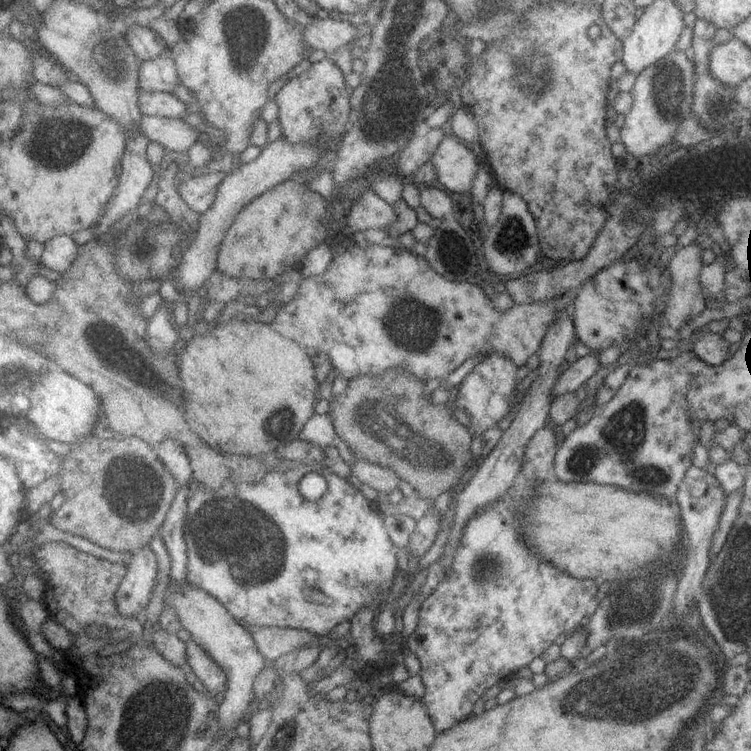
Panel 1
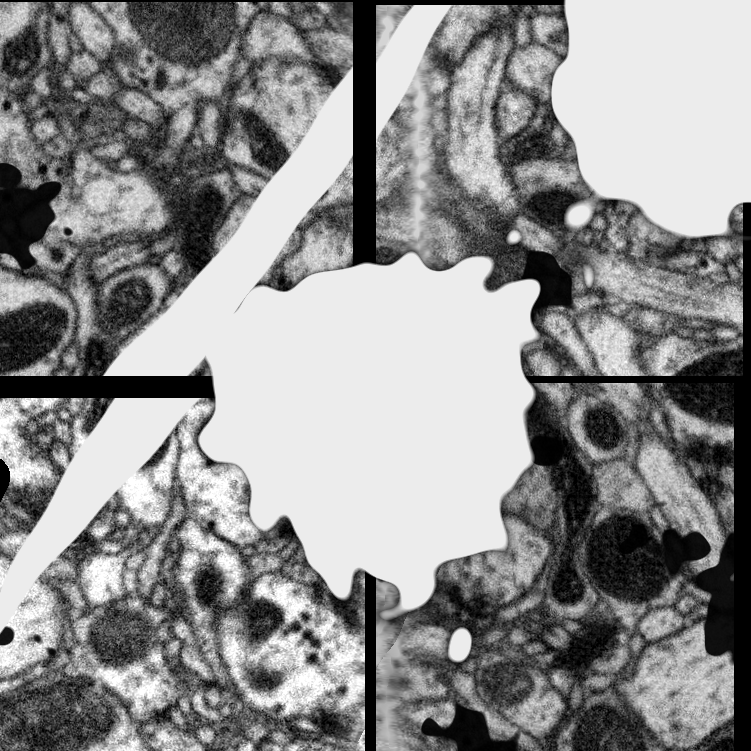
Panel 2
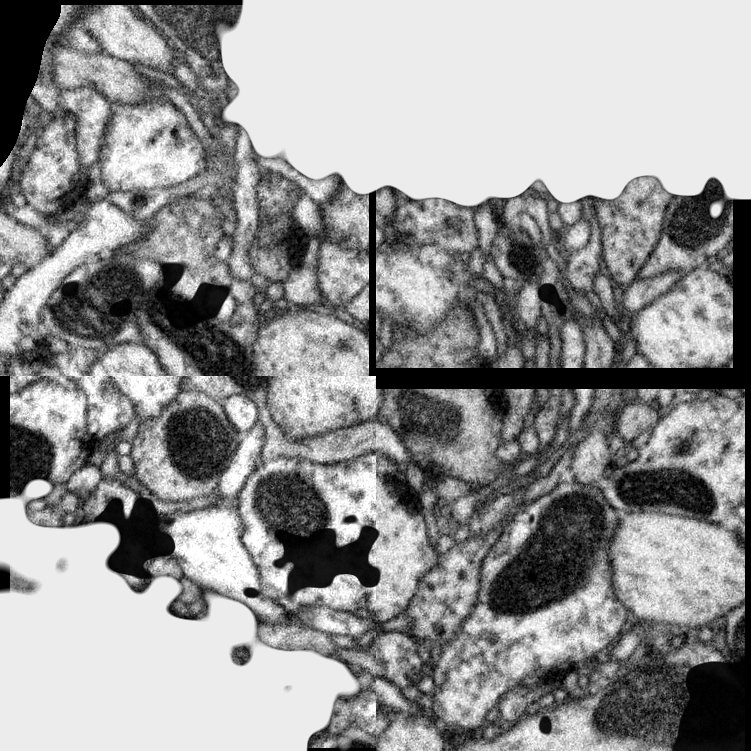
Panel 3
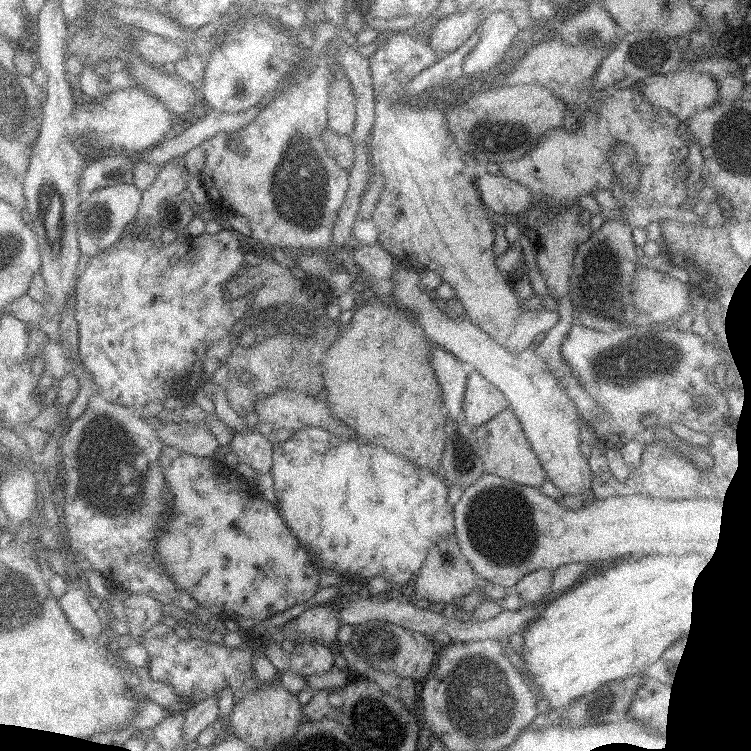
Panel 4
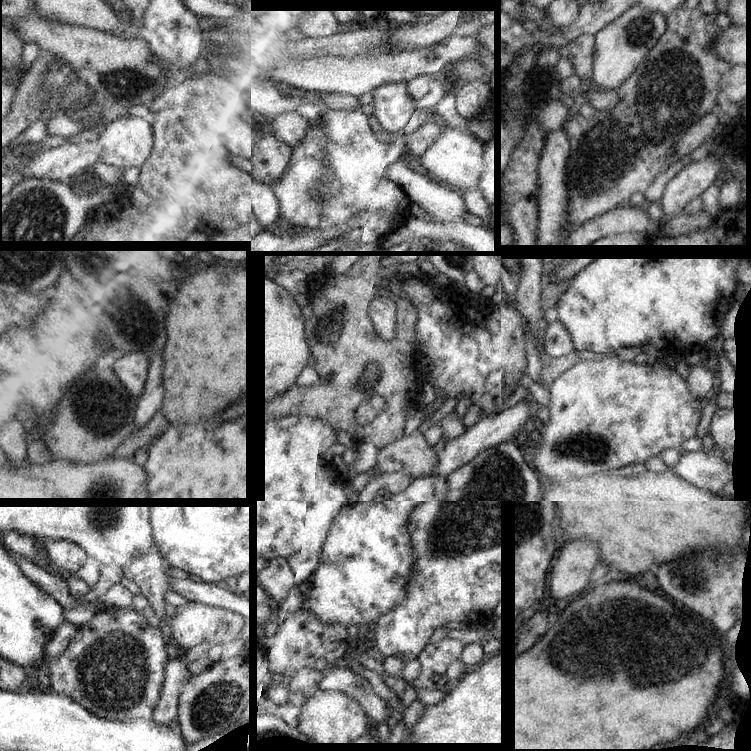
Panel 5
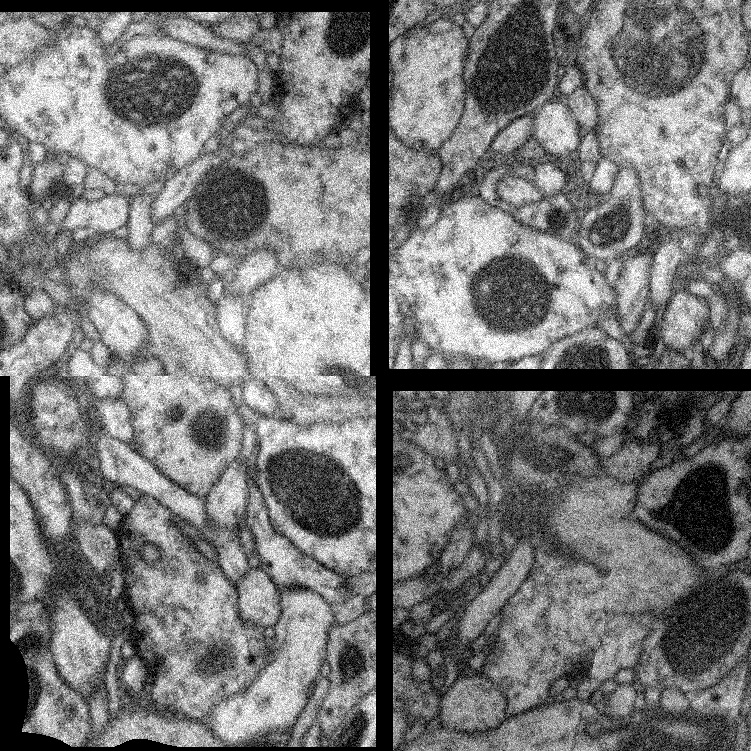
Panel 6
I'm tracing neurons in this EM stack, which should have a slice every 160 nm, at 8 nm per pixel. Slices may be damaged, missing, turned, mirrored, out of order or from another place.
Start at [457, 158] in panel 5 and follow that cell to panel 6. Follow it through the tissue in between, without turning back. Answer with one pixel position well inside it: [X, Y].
[553, 126]

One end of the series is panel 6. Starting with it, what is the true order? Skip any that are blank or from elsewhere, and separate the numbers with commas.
6, 1, 3, 5, 4, 2

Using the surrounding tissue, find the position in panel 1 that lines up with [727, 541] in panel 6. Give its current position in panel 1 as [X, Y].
[651, 495]

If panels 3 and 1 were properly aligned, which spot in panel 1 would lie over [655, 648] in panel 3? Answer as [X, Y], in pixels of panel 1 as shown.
[630, 615]

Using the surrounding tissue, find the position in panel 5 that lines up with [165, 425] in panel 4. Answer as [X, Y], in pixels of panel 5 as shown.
[454, 457]

